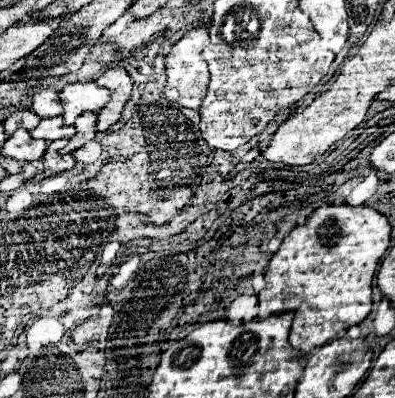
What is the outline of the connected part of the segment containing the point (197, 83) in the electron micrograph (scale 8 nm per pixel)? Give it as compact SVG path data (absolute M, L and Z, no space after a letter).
M194 28L190 32L186 32L168 52L166 56L166 86L164 86L164 94L172 100L178 102L180 106L186 108L194 108L198 110L202 104L202 98L206 96L206 88L208 88L208 66L206 60L202 58L202 50L204 46L208 46L208 30L206 28Z

